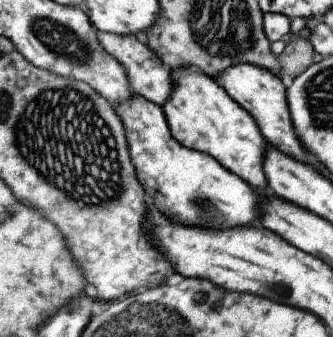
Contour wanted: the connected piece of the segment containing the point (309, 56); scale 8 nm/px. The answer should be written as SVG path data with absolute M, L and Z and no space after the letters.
M298 33L292 35L285 50L277 58L280 66L279 74L295 78L313 64L316 53L308 38L299 37Z

